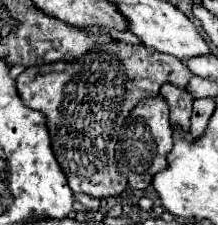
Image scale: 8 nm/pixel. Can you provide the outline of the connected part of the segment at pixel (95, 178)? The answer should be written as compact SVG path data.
M109 41L109 43L95 45L87 55L73 59L73 61L59 61L59 63L49 63L49 65L27 67L17 77L17 91L21 95L21 101L27 107L33 107L33 109L39 109L45 113L53 153L57 157L57 163L61 165L63 173L67 175L71 191L85 193L95 199L103 199L103 197L121 195L127 187L125 177L117 171L115 145L119 139L119 131L121 131L125 119L129 117L129 113L135 109L135 105L141 99L155 97L163 83L171 83L171 85L177 85L179 89L187 89L189 79L191 79L189 69L185 69L183 61L179 61L177 57L157 53L155 49L149 49L145 45Z

